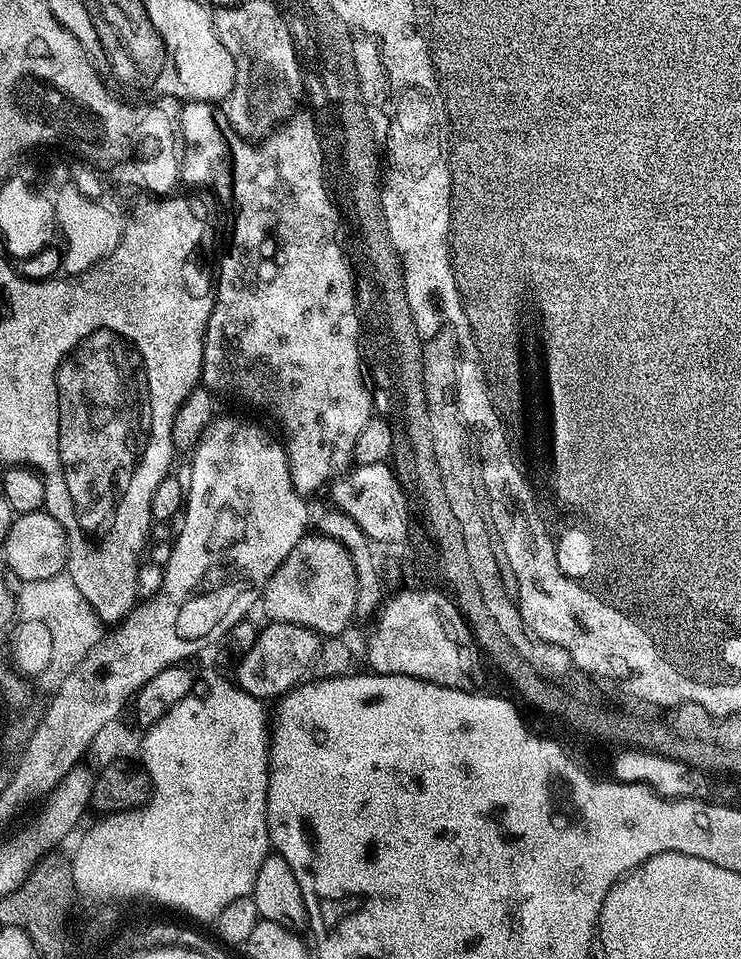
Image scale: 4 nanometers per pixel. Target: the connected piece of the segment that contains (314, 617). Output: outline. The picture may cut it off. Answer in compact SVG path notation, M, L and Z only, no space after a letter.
M305 534L286 554L282 566L274 570L274 574L266 582L262 593L262 608L268 615L267 619L273 624L297 624L303 628L309 628L321 638L343 637L352 615L357 615L358 582L356 581L354 564L350 554L332 537L319 534Z

